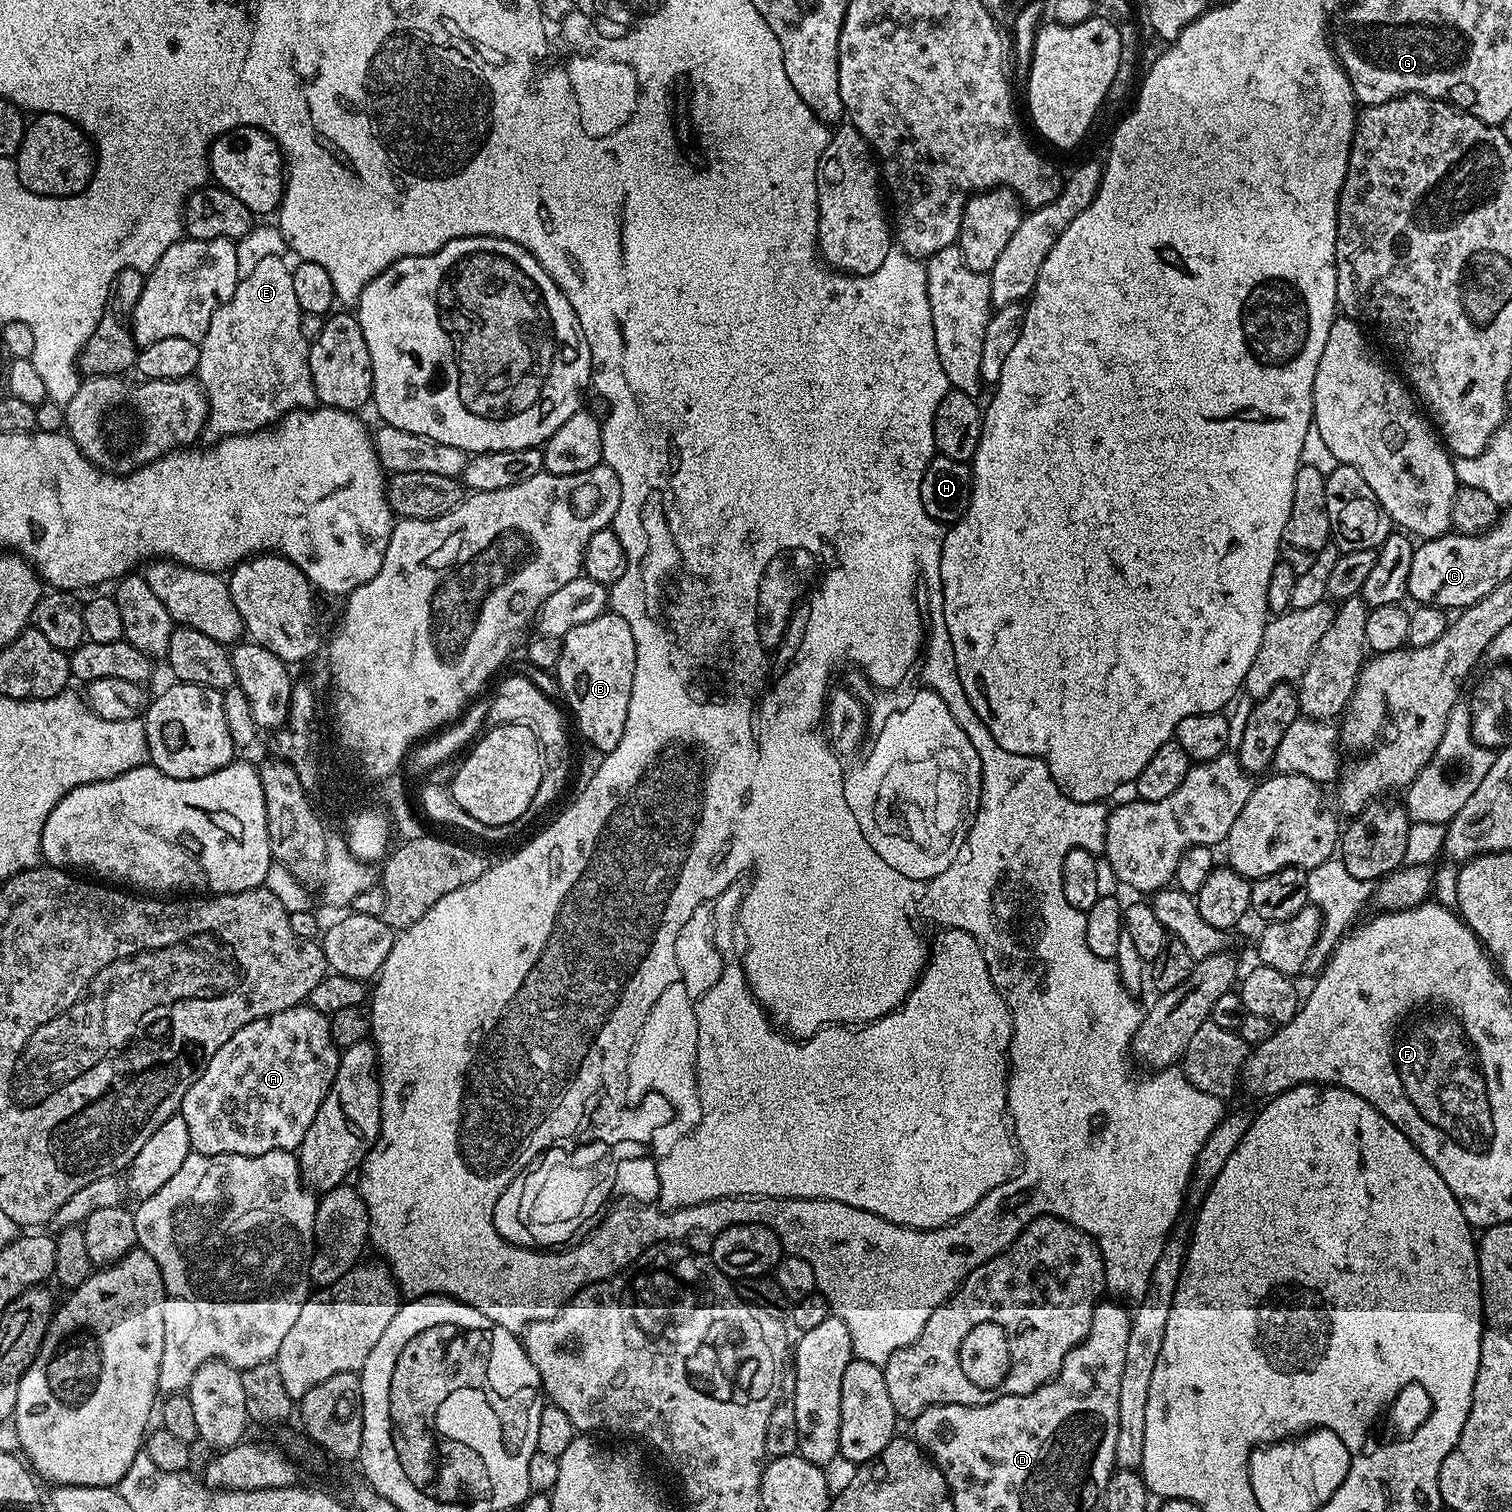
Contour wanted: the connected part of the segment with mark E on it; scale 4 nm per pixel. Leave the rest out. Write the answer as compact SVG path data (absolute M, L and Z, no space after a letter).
M284 256L262 258L250 274L241 276L230 302L214 310L210 330L206 330L206 338L199 342L200 357L195 375L208 399L208 422L202 433L208 442L225 436L240 436L243 432L258 432L279 422L290 412L308 410L317 403L308 361L310 341L302 338L302 313L294 294L292 268L286 261Z

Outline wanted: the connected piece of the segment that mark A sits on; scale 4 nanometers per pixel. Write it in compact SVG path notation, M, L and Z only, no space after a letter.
M307 1003L278 1010L278 1014L242 1026L242 1030L234 1033L230 1042L208 1060L206 1070L202 1070L190 1090L186 1090L180 1103L178 1114L186 1122L192 1152L207 1156L257 1156L270 1150L295 1153L302 1138L306 1138L306 1130L310 1130L310 1122L314 1122L314 1114L318 1114L318 1106L322 1106L326 1094L330 1094L330 1086L334 1086L340 1053L330 1034L329 1017Z

